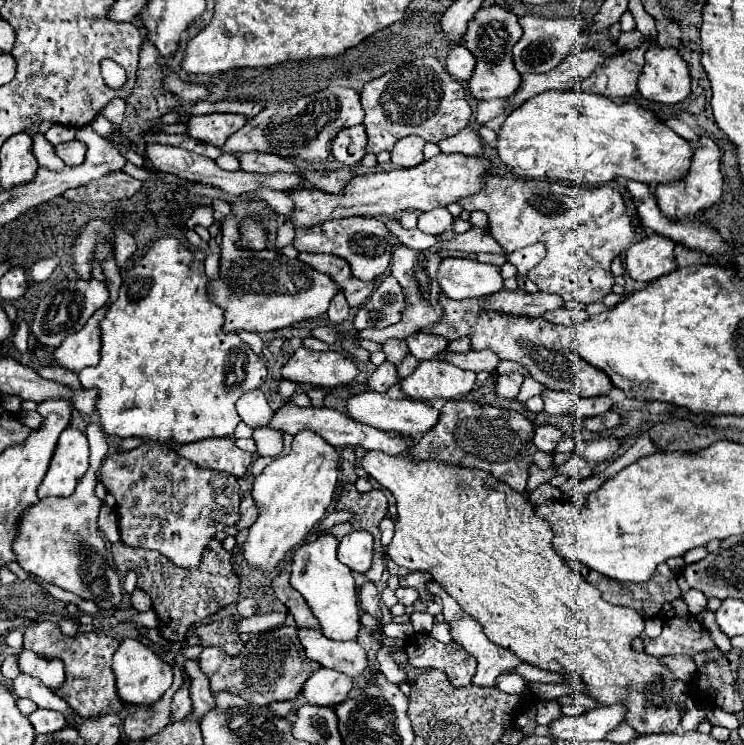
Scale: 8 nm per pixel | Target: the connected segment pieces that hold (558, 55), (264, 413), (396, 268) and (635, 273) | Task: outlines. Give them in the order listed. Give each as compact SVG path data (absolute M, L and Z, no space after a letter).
M520 17L520 27L524 35L514 45L514 67L520 75L524 73L546 73L556 67L562 59L568 57L572 45L578 41L582 27L580 17L564 17L564 19L544 19L544 17Z
M258 389L258 391L250 391L250 393L244 393L238 403L236 403L236 409L238 409L238 415L240 419L252 427L252 429L258 429L258 427L266 427L270 423L270 419L274 417L274 409L270 407L266 395Z
M394 247L394 265L392 265L392 275L398 279L398 283L404 289L404 299L406 299L406 309L402 315L402 321L398 321L398 325L386 327L386 329L364 329L358 331L356 337L358 339L368 339L368 341L376 341L376 343L384 343L386 339L406 339L408 335L426 329L428 325L440 323L440 319L444 317L444 309L440 307L440 287L436 283L436 267L440 265L440 259L436 253L424 249L424 251L416 251L412 247Z
M652 235L634 243L626 251L626 269L634 281L654 281L660 275L676 271L676 243L664 235Z

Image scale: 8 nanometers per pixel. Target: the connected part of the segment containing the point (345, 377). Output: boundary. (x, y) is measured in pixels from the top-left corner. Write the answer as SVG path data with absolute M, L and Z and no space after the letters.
M300 347L282 367L284 379L318 385L318 387L342 387L354 381L358 375L356 363L338 351L312 351Z

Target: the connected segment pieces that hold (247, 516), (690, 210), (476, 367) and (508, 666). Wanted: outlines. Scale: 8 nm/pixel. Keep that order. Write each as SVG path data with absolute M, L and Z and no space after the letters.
M250 493L244 495L244 499L240 501L240 521L236 521L236 531L242 531L244 527L248 529L252 523L256 521L256 507L252 507L252 497Z
M706 133L698 135L698 149L692 155L692 165L686 173L684 179L670 181L670 183L660 183L656 187L656 199L658 207L666 217L694 217L700 209L708 209L714 205L720 195L722 195L722 171L720 171L720 159L722 159L722 149L714 139L710 139Z
M442 351L440 353L440 359L446 361L446 363L452 363L456 367L462 367L462 369L468 369L468 371L490 371L494 373L496 371L496 365L498 365L498 357L492 355L492 351L466 351L466 353L452 353L452 351Z
M432 580L427 583L427 589L434 596L439 597L442 600L442 612L444 614L445 621L448 621L452 627L452 639L454 639L456 643L464 645L464 647L466 647L466 649L476 657L476 661L478 661L478 673L474 675L472 683L494 687L494 685L496 685L496 677L498 677L498 675L502 675L502 673L510 673L512 669L516 669L516 667L522 663L522 659L518 659L516 655L510 655L510 651L508 651L508 649L500 649L500 645L494 645L492 641L488 641L488 639L482 635L482 627L480 627L472 617L468 617L468 615L464 615L464 613L462 613L460 605L458 605L450 595L448 595L438 582Z

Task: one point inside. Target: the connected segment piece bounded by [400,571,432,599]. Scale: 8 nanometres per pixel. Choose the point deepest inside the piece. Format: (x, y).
(417, 579)

